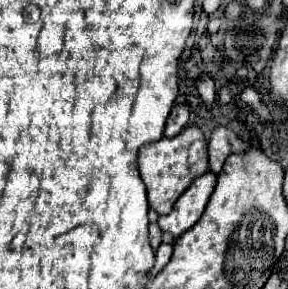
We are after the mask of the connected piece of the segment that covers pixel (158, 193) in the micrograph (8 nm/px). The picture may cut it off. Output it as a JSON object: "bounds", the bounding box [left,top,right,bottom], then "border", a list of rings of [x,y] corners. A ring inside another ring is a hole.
{"bounds":[138,125,208,215],"border":[[[192,125],[192,127],[186,127],[182,133],[178,133],[176,137],[168,139],[168,137],[162,137],[158,143],[152,143],[152,145],[144,145],[140,147],[140,153],[138,153],[138,171],[140,171],[140,177],[146,185],[146,191],[148,191],[148,203],[150,207],[158,213],[158,215],[166,215],[172,211],[172,205],[174,201],[188,189],[188,185],[202,173],[208,171],[208,159],[206,159],[206,139],[202,135],[202,131]],[[200,143],[202,145],[202,151],[196,149],[196,163],[190,161],[190,147]]]}

